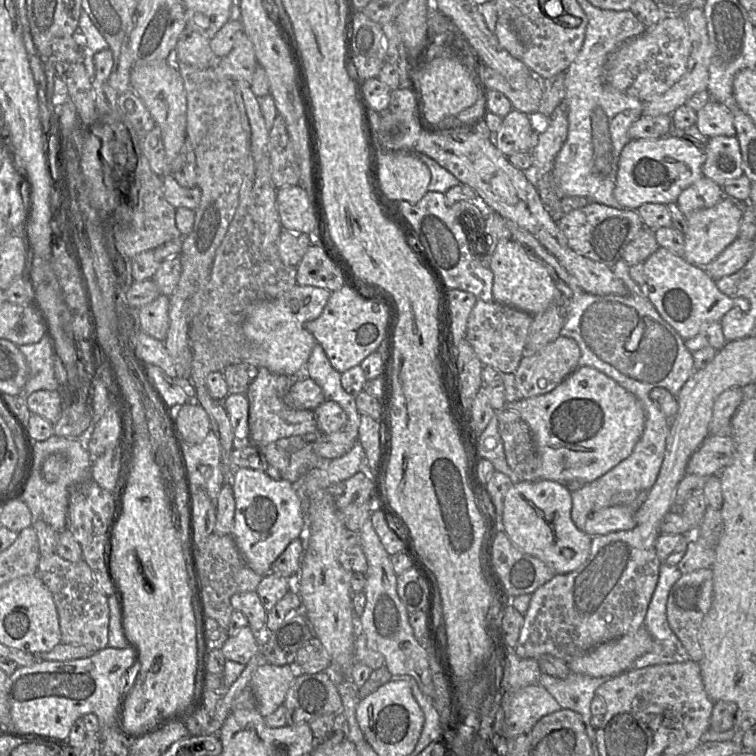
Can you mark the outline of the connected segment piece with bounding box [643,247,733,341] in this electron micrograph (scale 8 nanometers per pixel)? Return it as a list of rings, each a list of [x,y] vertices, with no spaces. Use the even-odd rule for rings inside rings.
[[[659,247],[643,264],[646,295],[660,316],[686,341],[709,323],[720,321],[733,307],[733,301],[722,293],[701,267],[689,263],[683,254]]]

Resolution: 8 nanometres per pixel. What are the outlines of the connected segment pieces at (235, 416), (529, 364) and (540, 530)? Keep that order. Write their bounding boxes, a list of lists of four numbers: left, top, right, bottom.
[[223,394,249,447],[514,335,580,399],[502,479,591,575]]

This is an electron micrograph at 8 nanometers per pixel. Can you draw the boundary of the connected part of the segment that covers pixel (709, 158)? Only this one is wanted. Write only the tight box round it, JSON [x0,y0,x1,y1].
[702,136,744,187]

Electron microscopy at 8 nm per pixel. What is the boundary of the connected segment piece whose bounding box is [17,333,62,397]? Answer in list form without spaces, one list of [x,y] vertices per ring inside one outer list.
[[[45,333],[37,343],[20,345],[19,349],[27,361],[29,377],[22,390],[22,395],[17,396],[27,397],[38,390],[62,389],[55,377],[54,361],[58,356],[49,335]]]

